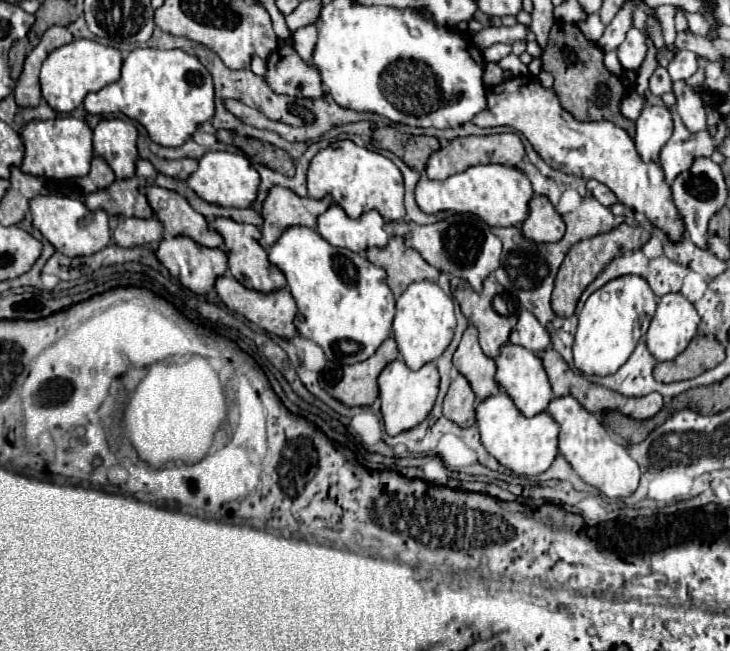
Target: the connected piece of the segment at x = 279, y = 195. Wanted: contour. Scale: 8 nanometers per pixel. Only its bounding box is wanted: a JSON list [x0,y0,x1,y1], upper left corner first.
[262,187,332,247]

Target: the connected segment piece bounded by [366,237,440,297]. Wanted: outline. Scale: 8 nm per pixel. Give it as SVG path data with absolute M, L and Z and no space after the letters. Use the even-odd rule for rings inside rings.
M392 237L384 249L370 247L366 257L370 263L388 273L386 283L390 285L394 297L400 297L414 281L438 281L440 277L440 271L428 265L416 249L406 247L402 237Z

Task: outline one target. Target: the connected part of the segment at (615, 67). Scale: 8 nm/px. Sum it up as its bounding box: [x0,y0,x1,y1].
[604,51,622,75]

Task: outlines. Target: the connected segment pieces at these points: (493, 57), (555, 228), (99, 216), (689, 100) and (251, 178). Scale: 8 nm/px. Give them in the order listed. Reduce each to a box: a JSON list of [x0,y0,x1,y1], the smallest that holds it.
[[482,43,512,63],[522,195,564,243],[30,195,110,257],[674,81,708,133],[186,151,260,207]]

